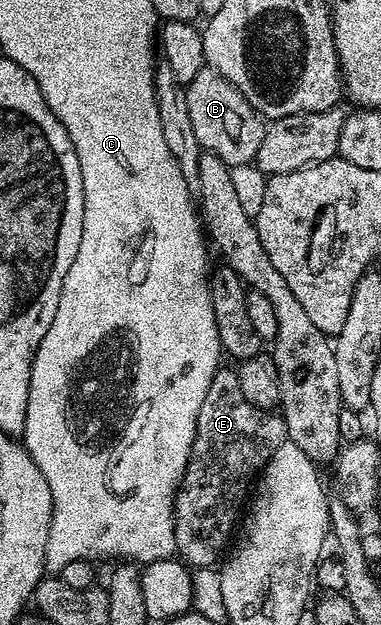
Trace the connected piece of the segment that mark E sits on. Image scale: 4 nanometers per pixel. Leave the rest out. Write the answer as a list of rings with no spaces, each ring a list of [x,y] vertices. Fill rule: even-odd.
[[[219,368],[211,380],[211,388],[207,388],[207,396],[203,396],[203,405],[199,407],[199,420],[195,424],[195,440],[191,456],[187,460],[187,468],[183,472],[181,483],[177,485],[177,495],[173,498],[175,544],[181,562],[193,568],[213,568],[222,561],[226,553],[225,545],[228,544],[233,529],[236,526],[238,529],[247,495],[255,479],[264,471],[275,448],[279,448],[279,444],[286,441],[285,420],[280,413],[248,403],[243,397],[243,388],[239,388],[236,369]]]

